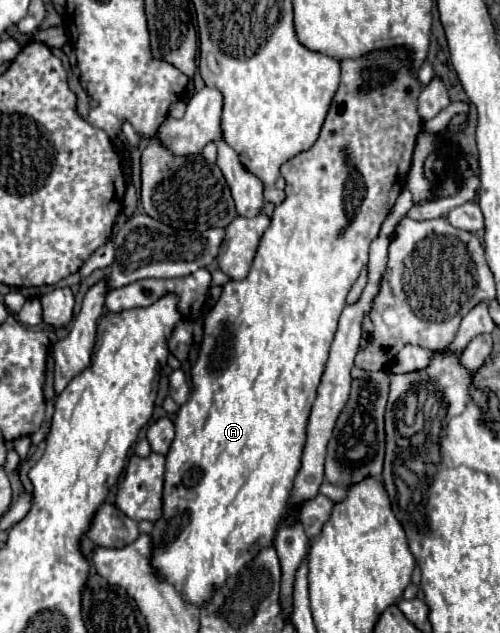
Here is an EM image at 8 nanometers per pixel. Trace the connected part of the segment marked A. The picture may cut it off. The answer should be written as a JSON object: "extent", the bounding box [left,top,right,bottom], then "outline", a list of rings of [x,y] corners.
{"extent":[150,51,422,607],"outline":[[[380,51],[378,55],[376,55],[376,53],[370,53],[370,55],[360,57],[360,59],[346,59],[346,61],[340,63],[340,67],[342,67],[342,81],[340,81],[340,87],[338,87],[338,91],[336,91],[336,97],[334,97],[334,101],[332,101],[332,105],[330,105],[330,111],[328,111],[328,117],[326,117],[326,121],[324,121],[324,127],[322,127],[322,131],[320,131],[318,141],[316,141],[308,151],[302,151],[302,153],[298,153],[296,157],[292,157],[292,159],[290,159],[288,163],[284,163],[282,169],[280,169],[282,177],[286,179],[286,199],[284,199],[282,205],[278,205],[278,207],[274,209],[272,223],[270,223],[268,231],[264,233],[264,237],[262,237],[262,241],[260,241],[260,247],[258,247],[258,253],[256,253],[256,257],[254,257],[254,263],[252,263],[252,269],[250,269],[248,277],[242,279],[242,281],[228,281],[228,283],[224,285],[224,291],[222,291],[218,303],[216,303],[216,305],[212,307],[212,311],[206,315],[202,347],[200,347],[200,353],[198,353],[198,361],[196,361],[196,365],[192,367],[192,385],[194,385],[194,387],[192,387],[192,395],[190,395],[188,403],[184,403],[184,405],[180,407],[180,411],[176,413],[176,417],[174,417],[176,437],[174,437],[172,447],[170,447],[170,453],[168,453],[168,457],[166,457],[164,491],[162,491],[162,517],[160,517],[158,521],[154,521],[154,527],[152,527],[152,533],[150,533],[150,537],[152,537],[152,555],[150,555],[150,563],[152,563],[154,573],[156,573],[162,581],[174,585],[174,589],[176,589],[178,593],[182,593],[182,599],[184,599],[186,603],[192,603],[192,605],[198,605],[198,607],[204,607],[204,605],[210,601],[212,593],[214,593],[218,587],[222,587],[230,575],[236,575],[236,573],[238,573],[246,563],[250,563],[264,547],[270,547],[270,545],[274,543],[278,525],[280,525],[282,515],[286,513],[286,507],[288,507],[288,497],[290,497],[290,491],[292,491],[292,481],[294,481],[294,477],[296,477],[296,473],[298,473],[298,469],[300,469],[300,457],[302,457],[302,449],[304,449],[304,441],[306,441],[306,421],[308,421],[308,415],[310,415],[314,397],[316,397],[316,389],[318,389],[320,377],[322,377],[322,373],[324,373],[324,365],[326,365],[328,349],[330,349],[332,339],[334,339],[334,333],[336,333],[338,317],[340,317],[340,313],[342,313],[342,309],[344,309],[344,305],[346,305],[346,295],[348,295],[350,287],[352,287],[354,281],[358,279],[362,267],[368,263],[368,247],[370,247],[370,243],[372,243],[374,237],[378,235],[378,231],[380,231],[384,219],[388,217],[388,213],[390,213],[390,209],[394,207],[394,203],[396,203],[400,191],[402,191],[404,185],[406,185],[406,175],[408,175],[408,171],[410,171],[412,153],[414,153],[414,147],[416,147],[416,137],[418,137],[418,133],[420,133],[420,129],[422,129],[422,119],[418,117],[418,111],[416,111],[418,95],[420,95],[420,83],[418,83],[418,79],[408,71],[408,67],[410,67],[410,55],[408,55],[408,53],[404,53],[404,51]]]}

